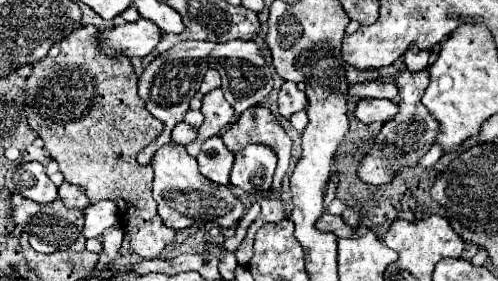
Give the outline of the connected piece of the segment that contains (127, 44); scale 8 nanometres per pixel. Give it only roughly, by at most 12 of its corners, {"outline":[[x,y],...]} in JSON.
{"outline":[[146,18],[102,32],[104,54],[148,56],[160,28]]}

